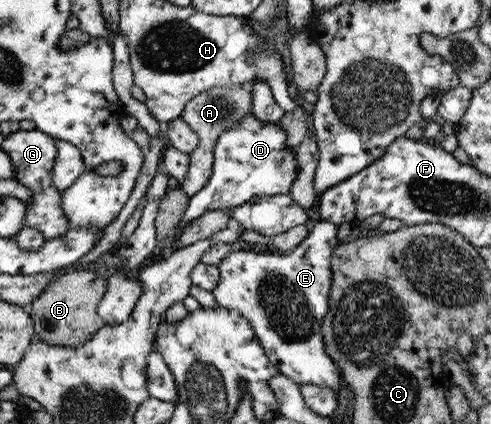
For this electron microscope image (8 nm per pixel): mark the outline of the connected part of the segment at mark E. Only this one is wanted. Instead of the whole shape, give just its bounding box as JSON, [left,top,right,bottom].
[211,220,340,393]

